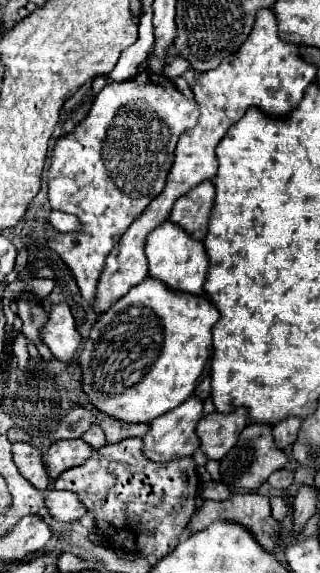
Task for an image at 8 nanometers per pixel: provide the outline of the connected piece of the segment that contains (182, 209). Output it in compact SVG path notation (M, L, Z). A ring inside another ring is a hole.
M203 181L191 193L181 197L171 211L171 221L181 225L185 231L189 231L195 239L201 239L201 225L203 225L203 239L205 231L209 231L209 217L213 209L213 197L215 189L211 181Z

